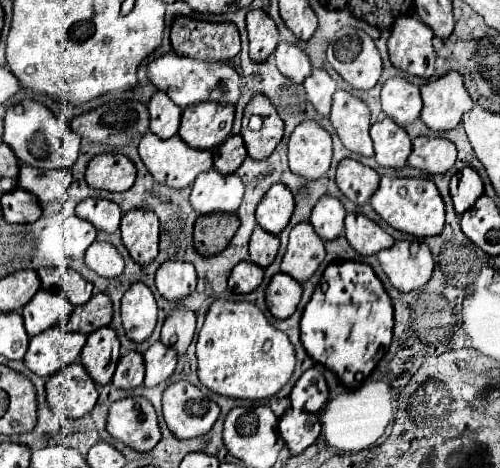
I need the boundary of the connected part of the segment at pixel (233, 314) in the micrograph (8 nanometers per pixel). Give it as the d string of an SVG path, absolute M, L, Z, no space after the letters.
M215 299L199 331L197 361L199 379L211 391L235 399L267 399L291 379L295 349L287 333L275 329L257 305Z

